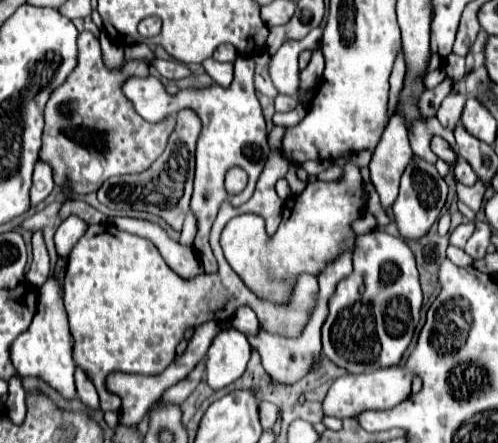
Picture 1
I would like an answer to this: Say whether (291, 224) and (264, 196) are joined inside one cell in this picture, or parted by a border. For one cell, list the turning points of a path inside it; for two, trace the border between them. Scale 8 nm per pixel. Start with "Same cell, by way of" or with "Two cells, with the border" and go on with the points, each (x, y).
Two cells, with the border (285, 200), (284, 216), (274, 236), (267, 234), (265, 221), (256, 214), (234, 217), (231, 221), (228, 221), (228, 224), (222, 231)

